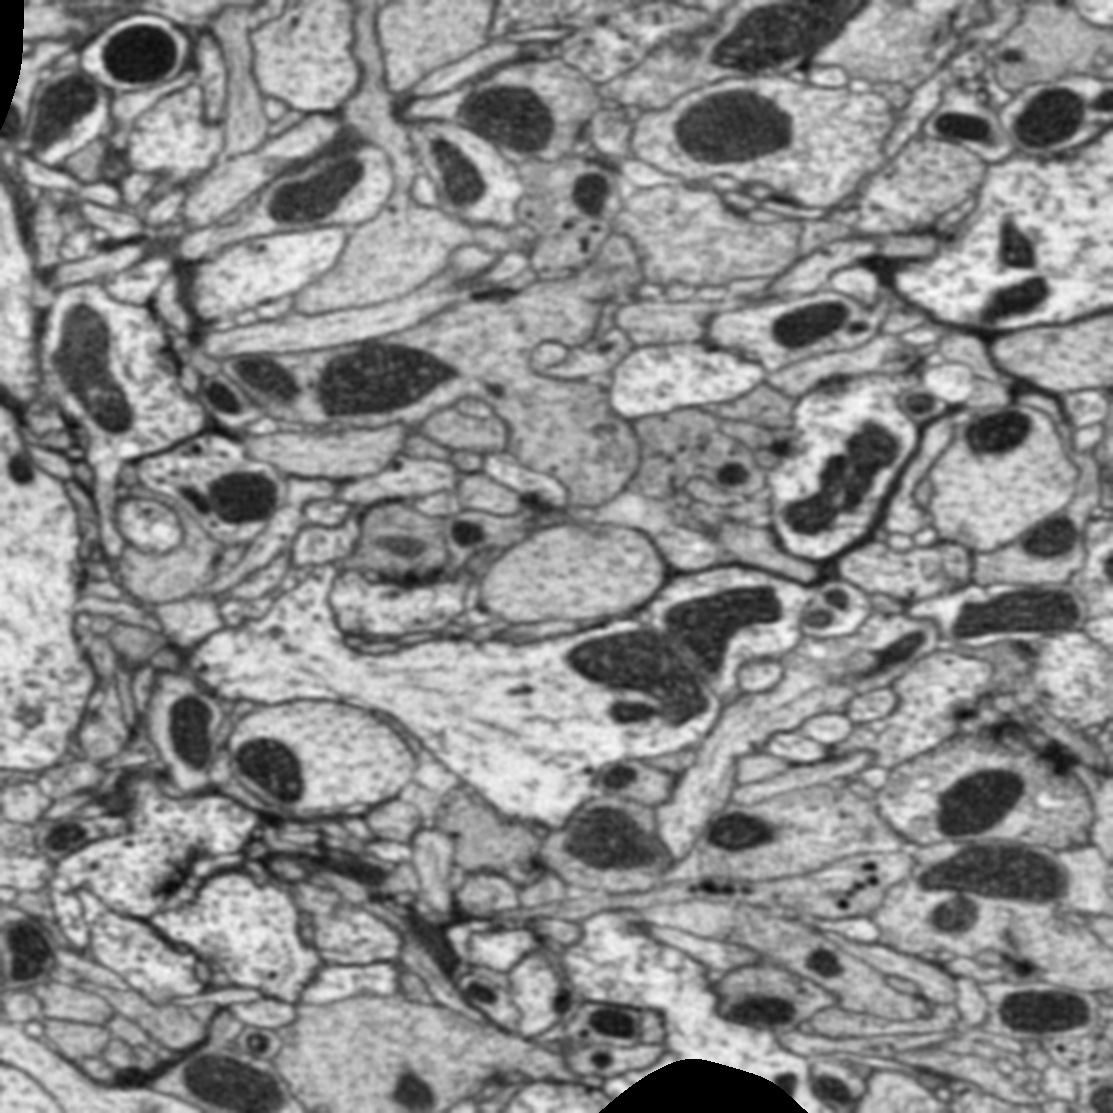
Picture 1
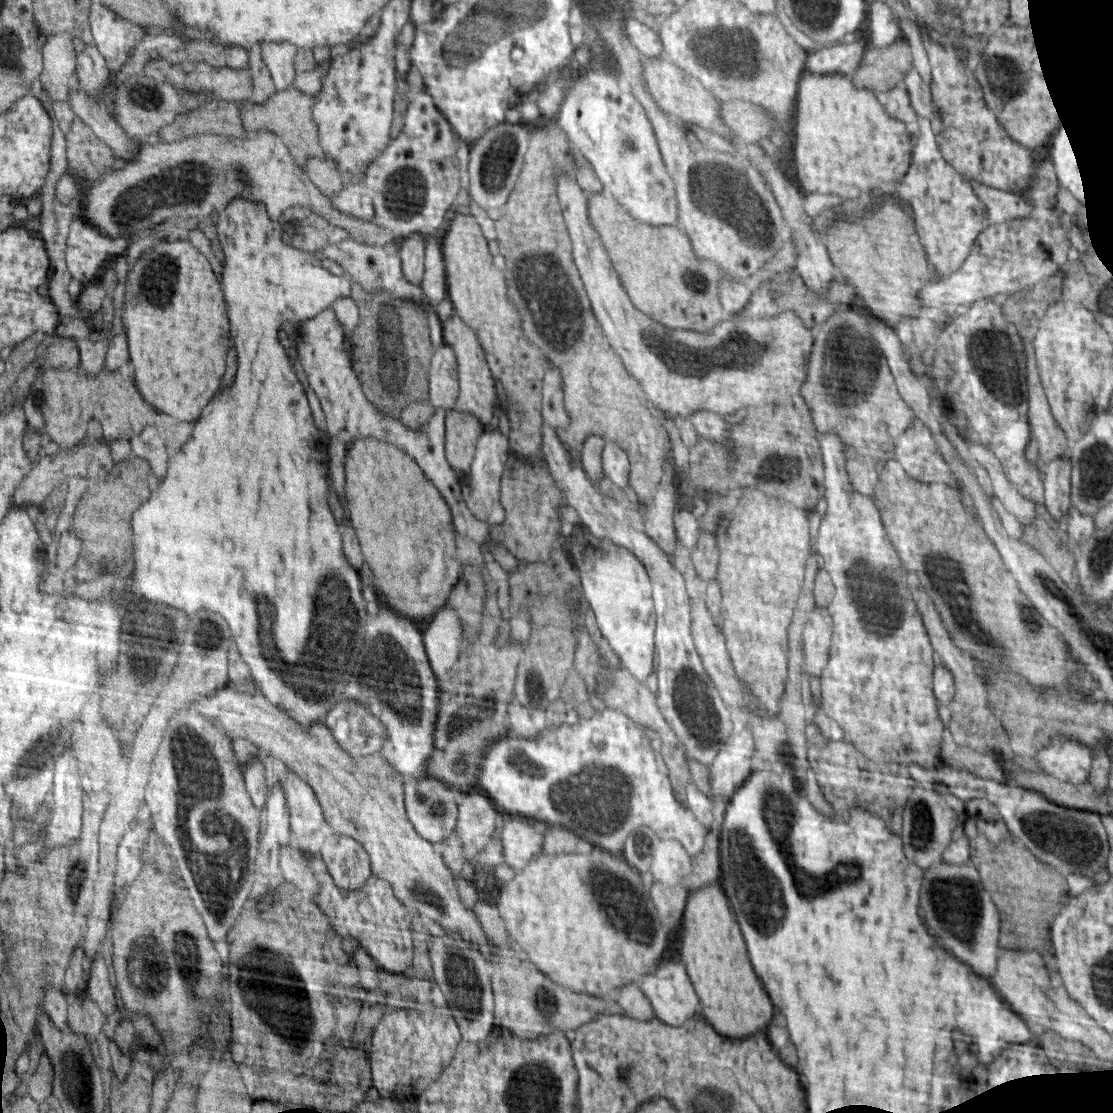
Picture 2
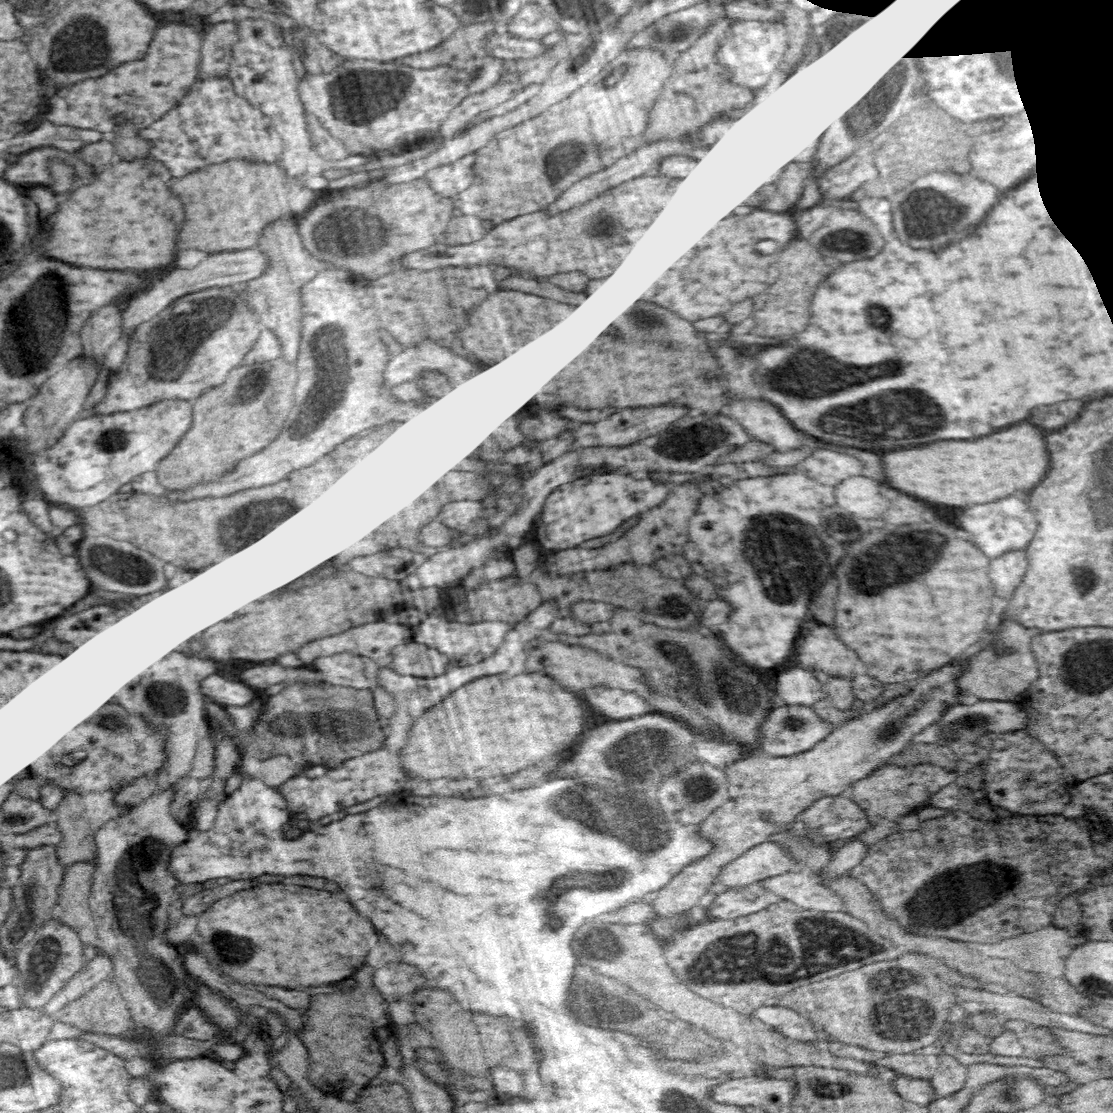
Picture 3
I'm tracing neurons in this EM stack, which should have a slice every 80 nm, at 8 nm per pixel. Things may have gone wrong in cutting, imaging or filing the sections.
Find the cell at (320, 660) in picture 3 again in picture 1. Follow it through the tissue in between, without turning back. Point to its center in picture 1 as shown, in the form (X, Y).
(443, 503)

